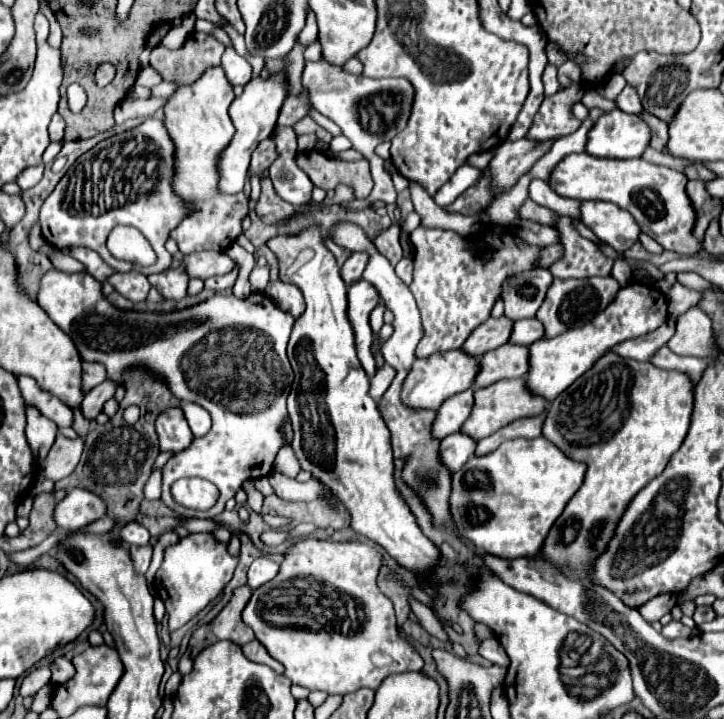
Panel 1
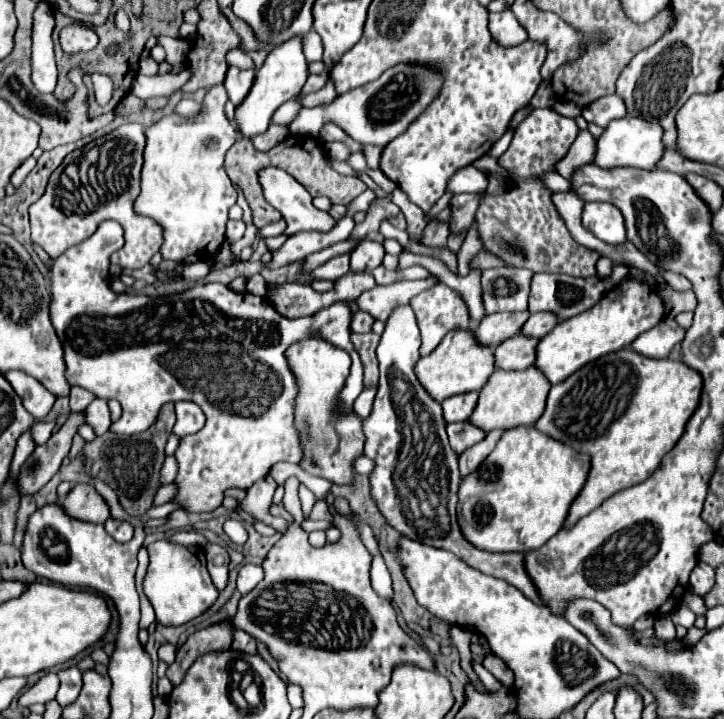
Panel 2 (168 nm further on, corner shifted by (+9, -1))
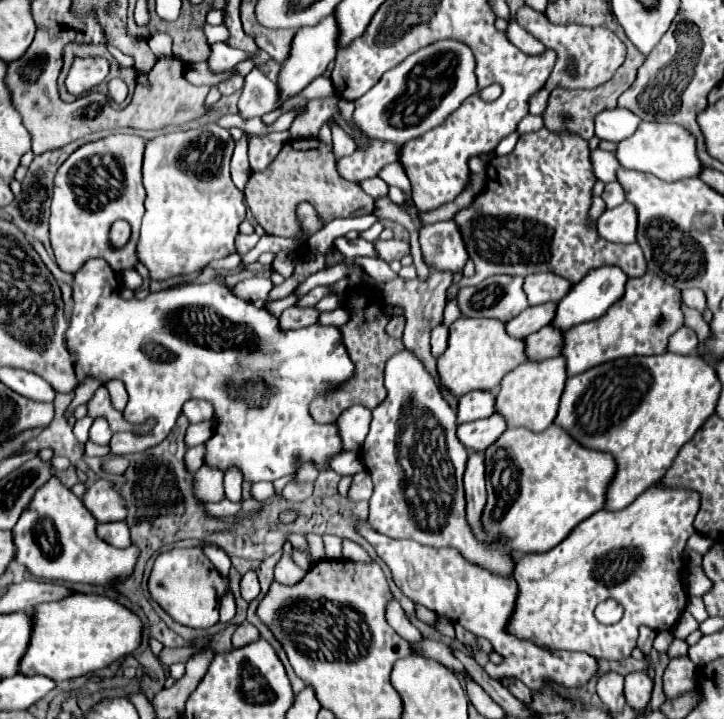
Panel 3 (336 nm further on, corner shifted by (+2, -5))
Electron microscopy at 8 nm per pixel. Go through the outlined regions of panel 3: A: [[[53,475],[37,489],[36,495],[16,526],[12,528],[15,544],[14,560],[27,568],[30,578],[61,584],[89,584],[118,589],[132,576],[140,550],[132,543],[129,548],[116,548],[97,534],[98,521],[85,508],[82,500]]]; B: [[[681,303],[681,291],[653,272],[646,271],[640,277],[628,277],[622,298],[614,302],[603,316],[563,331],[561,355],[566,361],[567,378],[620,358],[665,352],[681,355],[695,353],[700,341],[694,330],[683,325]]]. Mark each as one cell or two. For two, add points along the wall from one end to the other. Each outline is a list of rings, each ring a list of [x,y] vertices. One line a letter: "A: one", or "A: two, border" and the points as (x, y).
A: one
B: two, border (682, 324), (668, 339), (667, 351)

